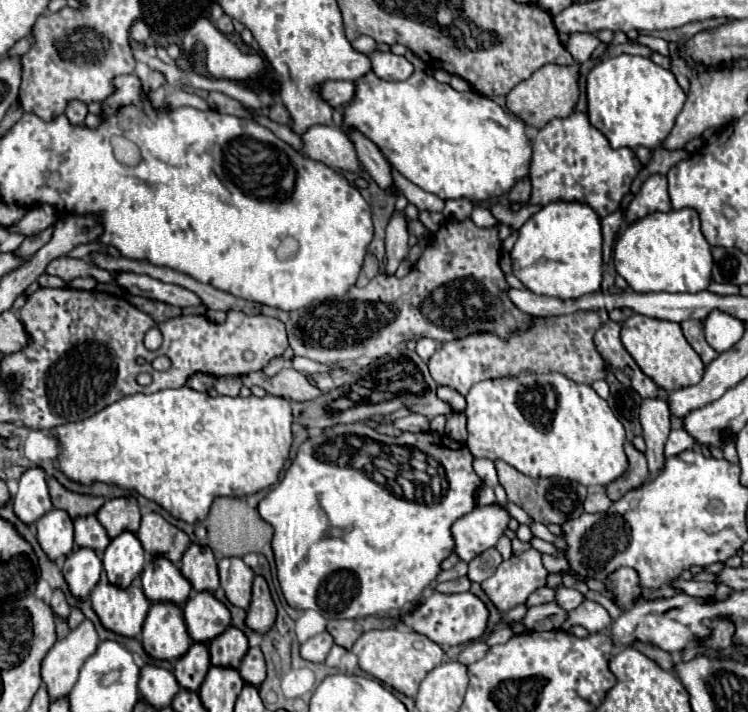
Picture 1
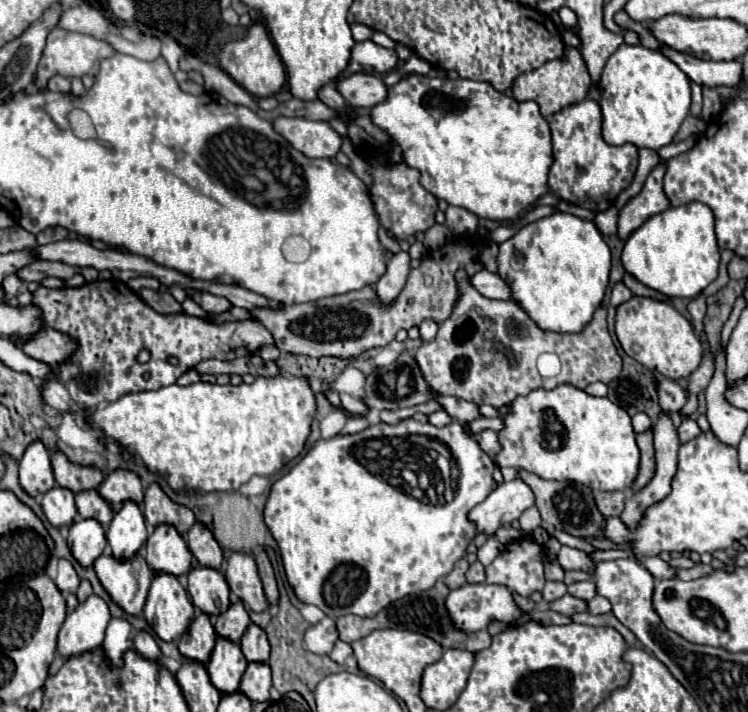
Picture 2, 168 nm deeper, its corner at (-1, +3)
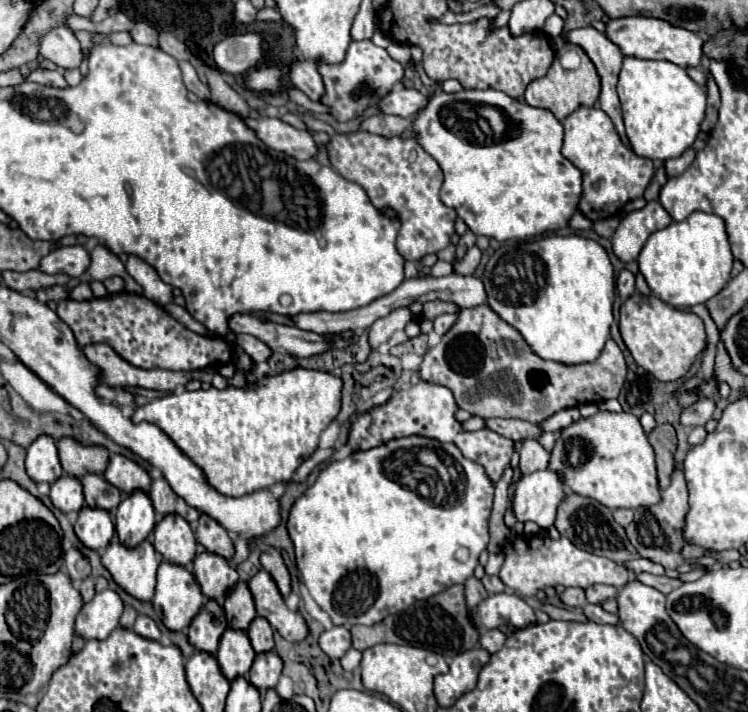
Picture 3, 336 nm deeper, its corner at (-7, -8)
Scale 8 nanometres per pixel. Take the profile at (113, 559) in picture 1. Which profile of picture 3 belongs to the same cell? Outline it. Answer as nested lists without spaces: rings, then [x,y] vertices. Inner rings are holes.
[[[144,491],[126,493],[120,505],[116,507],[116,533],[118,539],[134,547],[144,541],[156,525],[156,511],[150,497]]]

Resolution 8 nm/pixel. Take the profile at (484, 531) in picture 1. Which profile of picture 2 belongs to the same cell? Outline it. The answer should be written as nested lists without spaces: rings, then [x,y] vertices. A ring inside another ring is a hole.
[[[512,480],[500,484],[490,496],[470,510],[470,522],[476,526],[478,534],[492,538],[496,530],[520,518],[520,514],[534,506],[532,490],[522,480]]]

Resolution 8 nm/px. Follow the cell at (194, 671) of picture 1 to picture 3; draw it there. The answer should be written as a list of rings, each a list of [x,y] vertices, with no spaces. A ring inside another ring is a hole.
[[[208,601],[200,613],[192,619],[190,627],[188,627],[188,639],[190,643],[200,649],[200,651],[208,651],[208,653],[216,653],[220,637],[224,633],[224,625],[214,625],[212,623],[212,615],[220,611],[220,605],[214,601]]]

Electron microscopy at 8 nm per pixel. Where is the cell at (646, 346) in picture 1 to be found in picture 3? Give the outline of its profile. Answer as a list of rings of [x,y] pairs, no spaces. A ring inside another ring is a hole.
[[[638,291],[620,307],[620,333],[634,361],[660,381],[678,381],[684,377],[706,345],[704,323],[696,313],[680,311],[654,295],[644,297]]]

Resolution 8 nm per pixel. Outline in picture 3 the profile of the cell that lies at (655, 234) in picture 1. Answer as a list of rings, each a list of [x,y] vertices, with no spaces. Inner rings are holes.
[[[696,211],[680,223],[652,233],[640,251],[638,263],[650,291],[672,307],[694,307],[706,303],[728,283],[732,271],[732,251],[724,221],[714,213]]]

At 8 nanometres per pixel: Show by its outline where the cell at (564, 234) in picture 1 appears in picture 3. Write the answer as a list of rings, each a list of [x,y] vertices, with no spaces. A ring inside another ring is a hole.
[[[548,235],[532,243],[506,241],[488,257],[482,281],[488,295],[488,307],[512,325],[536,355],[564,365],[580,365],[598,359],[606,339],[610,337],[610,325],[614,321],[614,269],[608,253],[596,241],[578,235]]]

